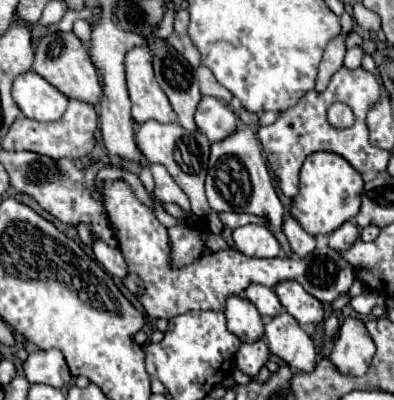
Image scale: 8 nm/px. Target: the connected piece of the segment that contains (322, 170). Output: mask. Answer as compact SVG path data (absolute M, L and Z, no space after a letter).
M327 151L313 153L305 159L301 167L299 193L293 197L291 215L313 237L329 235L339 225L343 225L345 221L353 219L359 213L361 191L363 191L361 175L343 157L335 153L327 153Z

